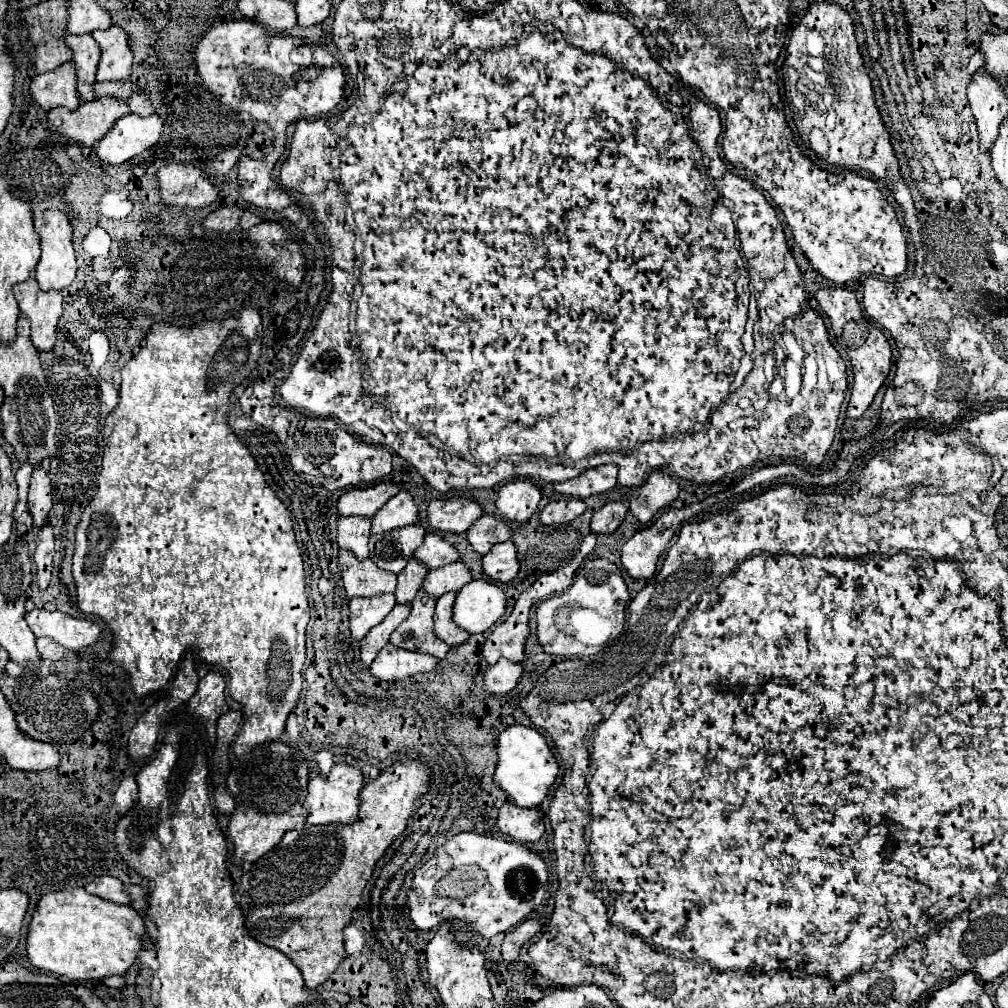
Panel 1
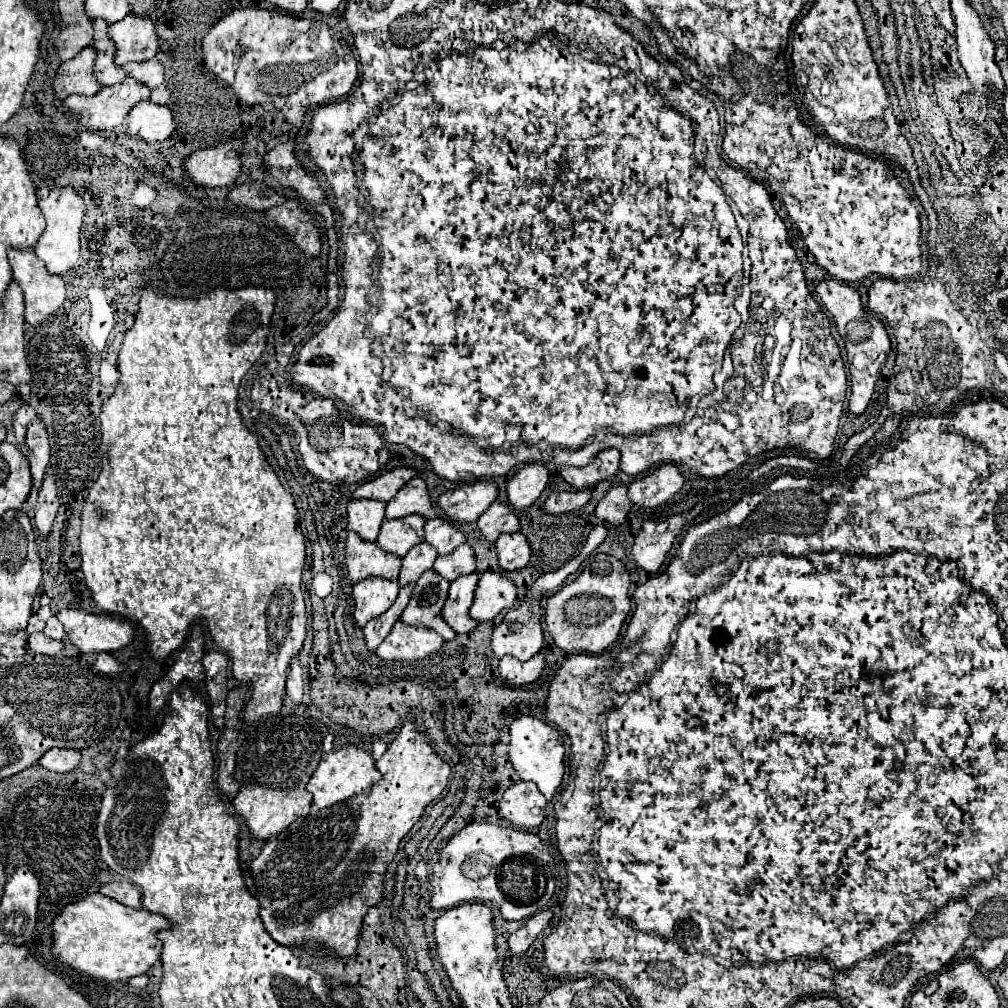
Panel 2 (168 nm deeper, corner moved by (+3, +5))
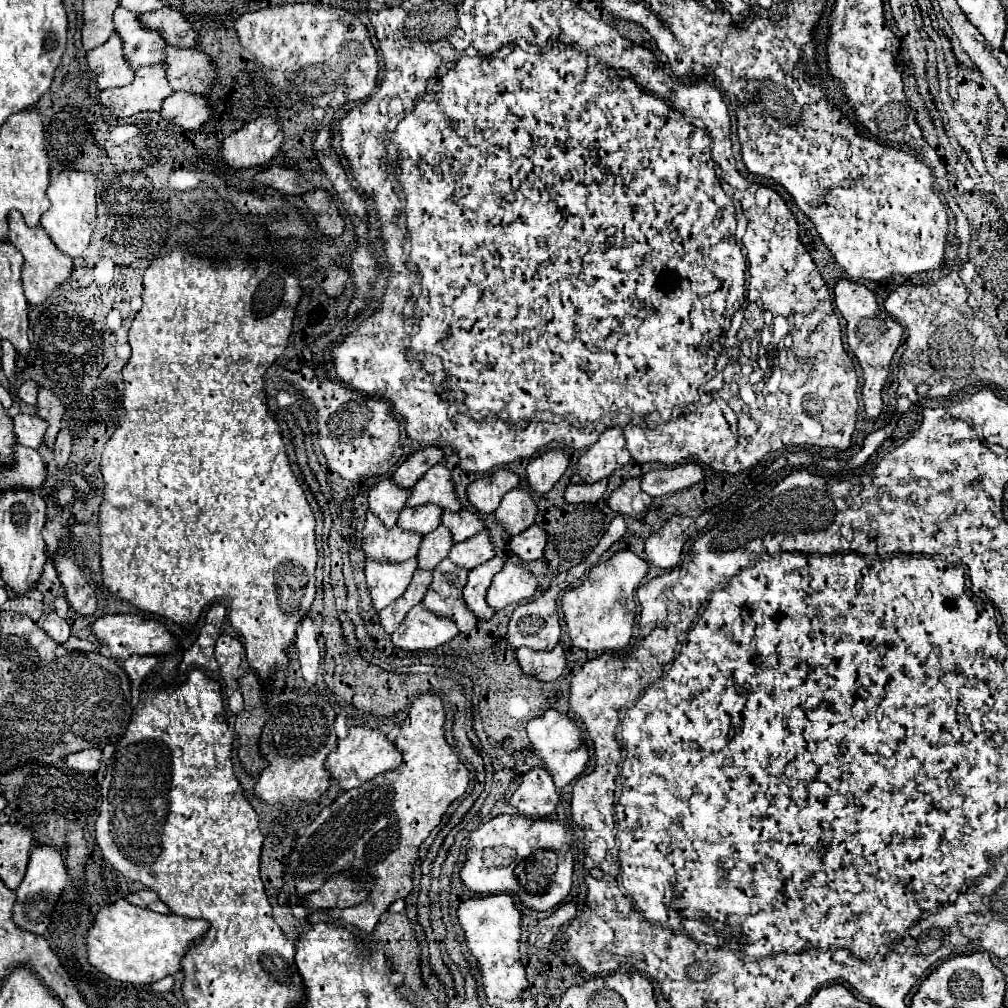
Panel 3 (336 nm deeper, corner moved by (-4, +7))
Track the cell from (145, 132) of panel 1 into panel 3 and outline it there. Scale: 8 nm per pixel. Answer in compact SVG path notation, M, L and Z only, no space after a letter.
M171 94L163 100L161 118L181 126L183 130L195 130L211 118L211 106L199 94Z

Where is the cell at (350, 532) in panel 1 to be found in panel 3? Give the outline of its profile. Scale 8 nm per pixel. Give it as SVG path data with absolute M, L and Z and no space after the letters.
M385 478L371 488L369 512L375 514L383 522L385 528L393 528L397 522L399 510L405 506L409 494L411 494L409 490L403 490L403 488L395 486L395 482L391 482L391 478Z

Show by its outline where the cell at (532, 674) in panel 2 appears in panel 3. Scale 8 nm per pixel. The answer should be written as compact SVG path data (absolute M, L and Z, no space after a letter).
M557 644L551 652L535 652L527 648L519 648L515 650L515 656L525 674L535 676L537 680L543 682L559 678L565 668L565 650L561 644Z

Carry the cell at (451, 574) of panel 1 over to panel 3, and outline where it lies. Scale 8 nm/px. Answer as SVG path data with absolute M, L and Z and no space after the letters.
M481 530L479 534L471 536L465 542L453 544L453 548L449 552L449 560L461 568L467 568L467 570L477 568L479 564L491 560L493 556L495 556L495 550L493 550L487 530Z

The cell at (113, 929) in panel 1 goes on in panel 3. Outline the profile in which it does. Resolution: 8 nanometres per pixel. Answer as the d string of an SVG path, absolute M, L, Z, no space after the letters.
M117 900L113 904L105 904L95 914L87 930L85 940L89 964L119 982L151 984L169 974L175 974L181 968L179 962L185 950L193 940L203 936L207 926L209 924L205 920L193 920L175 914L157 914L133 906L127 900Z

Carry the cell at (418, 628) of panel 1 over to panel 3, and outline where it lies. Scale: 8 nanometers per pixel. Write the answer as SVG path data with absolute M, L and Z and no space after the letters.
M445 558L433 570L433 582L421 600L425 610L455 622L459 632L469 632L477 624L475 614L463 606L461 590L467 582L467 572L469 570L455 566L449 558Z

